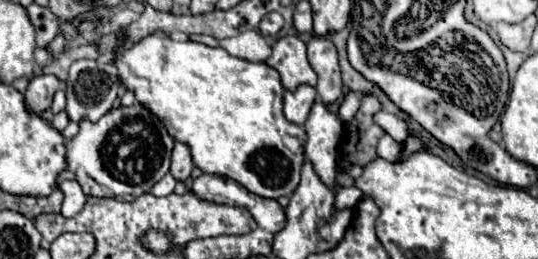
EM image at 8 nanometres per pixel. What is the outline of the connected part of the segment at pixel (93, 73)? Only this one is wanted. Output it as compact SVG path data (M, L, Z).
M101 57L97 61L93 59L79 59L71 65L69 71L69 79L67 79L67 115L71 121L97 121L101 119L111 107L113 101L117 99L117 91L119 91L119 77L117 77L117 69L109 63L107 57Z

